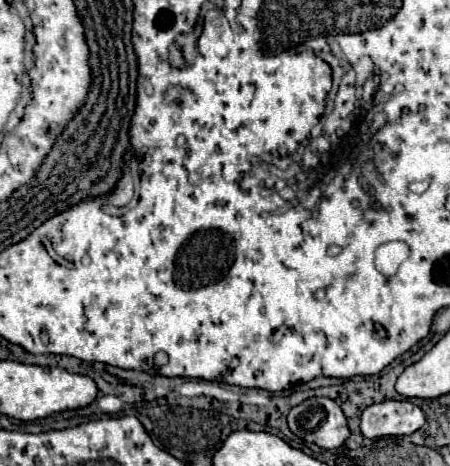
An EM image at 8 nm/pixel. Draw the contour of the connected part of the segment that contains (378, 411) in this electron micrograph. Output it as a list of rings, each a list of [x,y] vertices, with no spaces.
[[[383,401],[369,405],[361,415],[361,433],[369,439],[411,435],[423,427],[425,415],[411,401]]]

